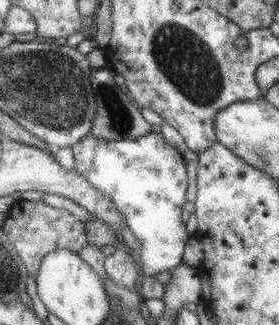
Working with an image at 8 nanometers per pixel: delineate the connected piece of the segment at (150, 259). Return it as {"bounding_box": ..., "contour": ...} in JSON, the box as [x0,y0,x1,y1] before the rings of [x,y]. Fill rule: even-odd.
{"bounding_box":[71,132,190,276],"contour":[[[148,132],[136,140],[132,138],[120,140],[96,139],[91,135],[84,136],[71,146],[74,158],[74,170],[86,179],[101,195],[107,196],[122,213],[125,227],[130,229],[136,240],[136,252],[140,256],[136,264],[143,276],[155,276],[158,272],[169,272],[181,262],[182,251],[190,235],[180,218],[184,202],[184,192],[188,178],[180,152],[165,142],[161,134]]]}

